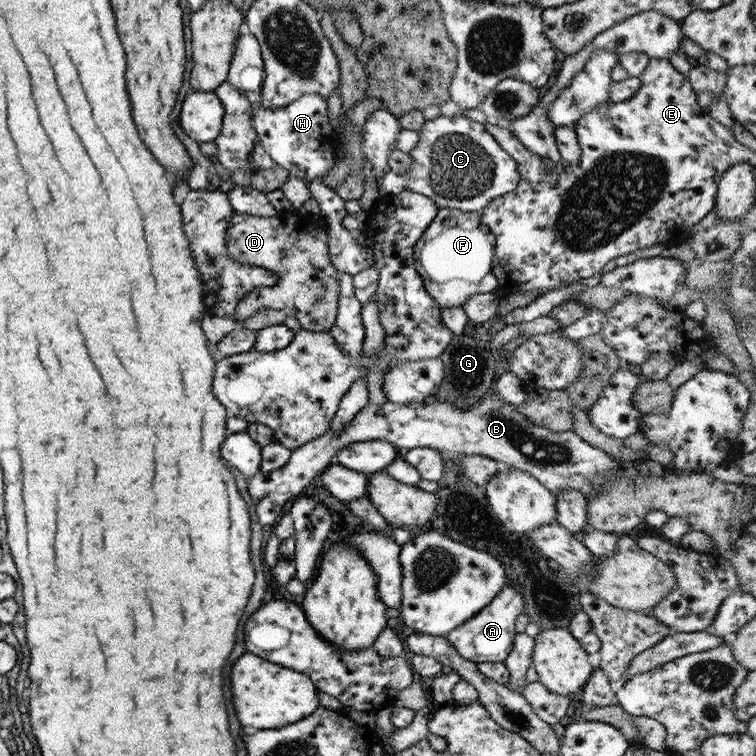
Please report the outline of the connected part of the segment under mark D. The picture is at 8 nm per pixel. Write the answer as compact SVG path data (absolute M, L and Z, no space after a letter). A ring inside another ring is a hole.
M295 210L295 214L272 217L235 213L224 230L227 256L235 262L264 268L275 274L275 284L255 287L236 303L233 322L240 324L259 310L279 310L293 316L300 328L313 332L329 332L335 322L338 306L337 271L327 253L326 223L323 218L312 218Z

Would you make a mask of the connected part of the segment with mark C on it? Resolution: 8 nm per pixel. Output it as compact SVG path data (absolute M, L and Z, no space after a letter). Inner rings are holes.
M461 114L425 120L415 146L407 153L413 158L410 168L403 176L388 171L379 180L380 196L410 190L431 198L438 209L479 213L491 200L512 192L520 179L516 161L497 144L485 125Z

